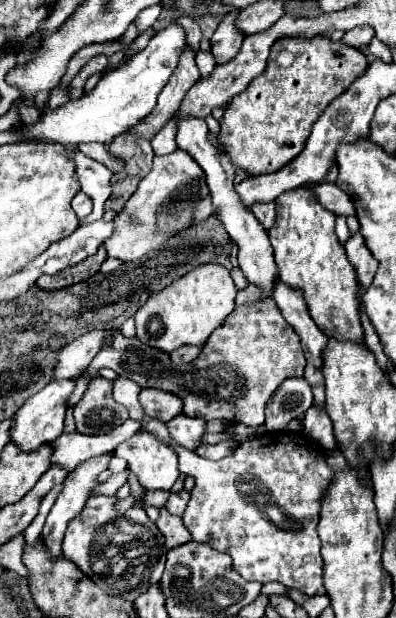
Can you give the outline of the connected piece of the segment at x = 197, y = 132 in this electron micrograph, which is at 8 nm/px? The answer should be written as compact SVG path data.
M184 118L178 124L178 134L176 134L178 148L184 150L184 152L188 152L200 164L200 168L204 170L206 184L210 188L210 198L214 200L214 208L218 208L216 216L226 226L226 232L230 234L230 238L238 246L238 264L240 264L244 276L248 278L248 282L258 284L268 294L272 290L272 284L274 284L276 276L278 276L276 274L278 270L276 270L276 264L274 264L274 254L272 254L272 246L270 246L268 234L266 234L264 226L256 220L256 216L248 208L242 208L242 200L238 200L238 194L234 190L236 170L234 170L230 158L224 152L220 152L216 146L212 146L208 142L206 134L208 134L208 126L206 126L204 120Z

